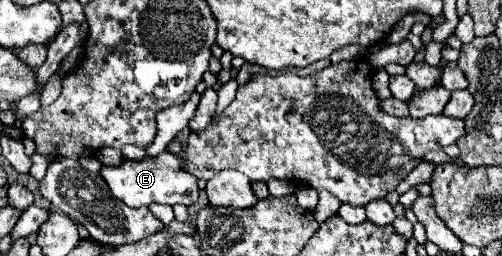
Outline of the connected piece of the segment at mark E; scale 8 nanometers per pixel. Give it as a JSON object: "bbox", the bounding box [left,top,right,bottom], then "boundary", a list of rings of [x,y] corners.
{"bbox":[100,151,198,207],"boundary":[[[164,151],[154,159],[134,159],[134,161],[124,161],[118,167],[112,165],[102,165],[100,169],[102,179],[106,181],[106,185],[110,187],[110,191],[114,193],[116,199],[124,201],[128,207],[144,207],[150,203],[162,203],[162,205],[192,205],[198,199],[198,185],[196,185],[196,177],[192,177],[190,173],[186,173],[180,167],[180,157]]]}

